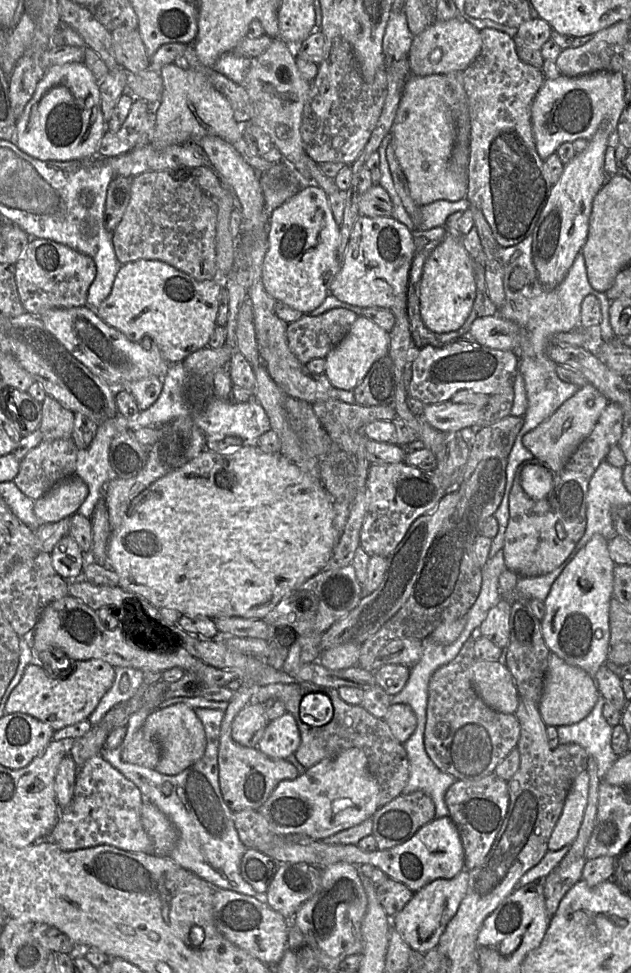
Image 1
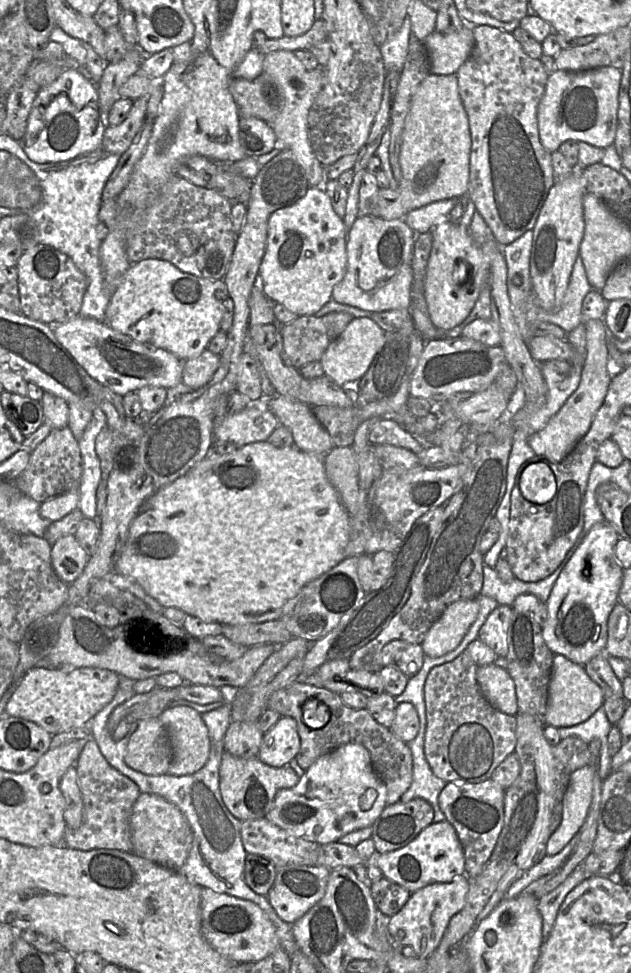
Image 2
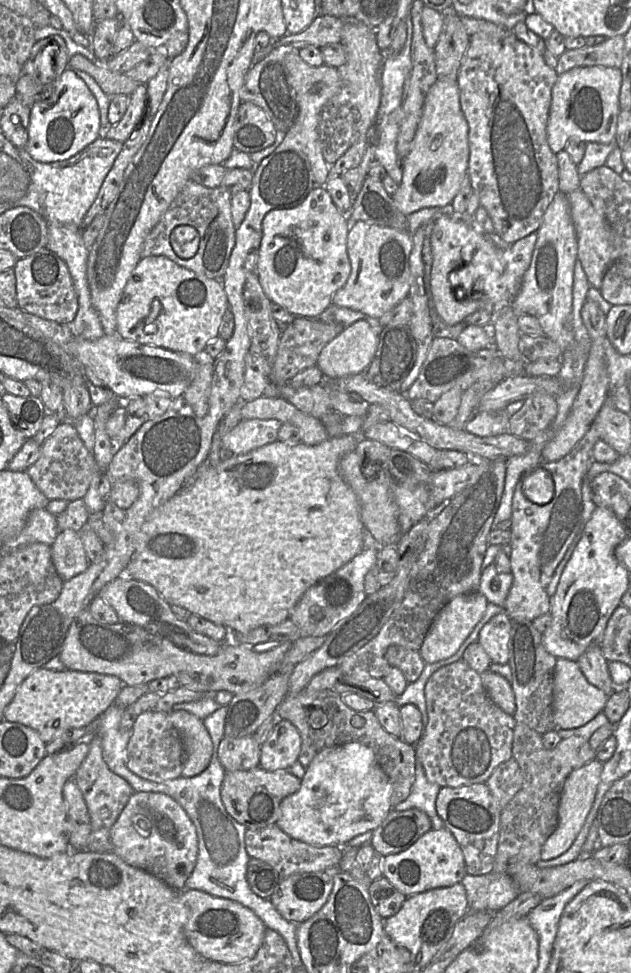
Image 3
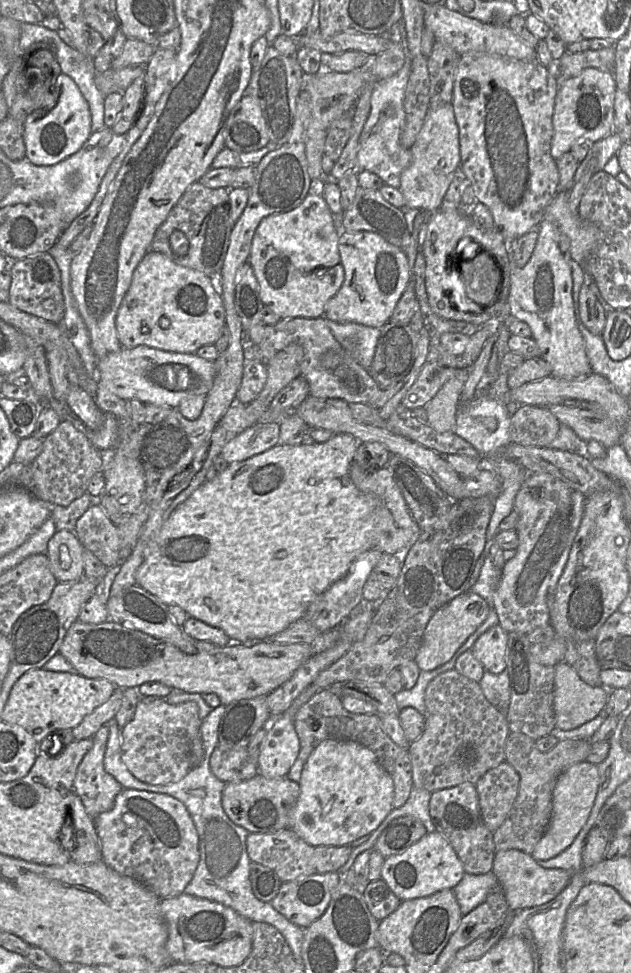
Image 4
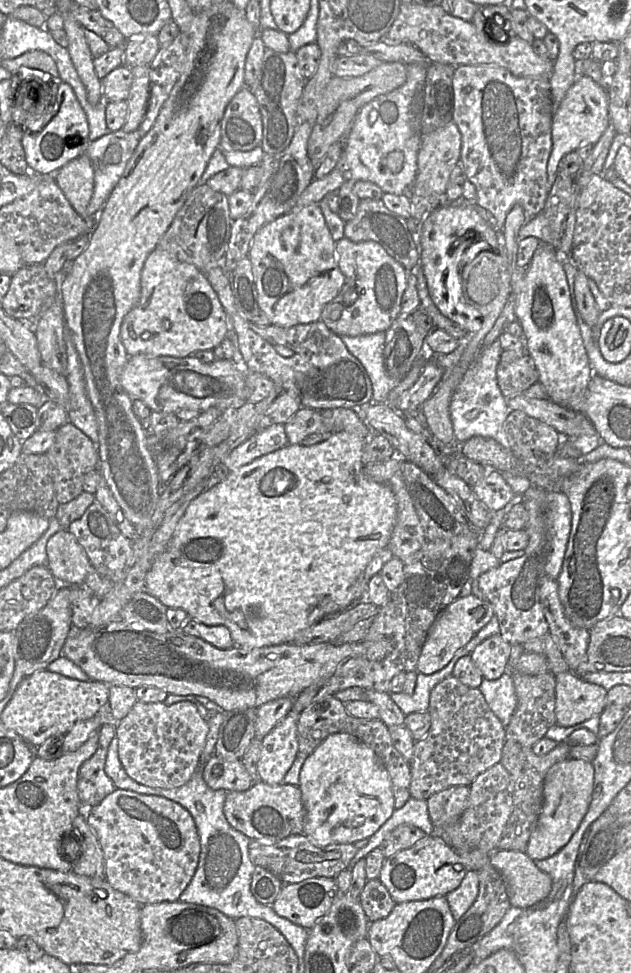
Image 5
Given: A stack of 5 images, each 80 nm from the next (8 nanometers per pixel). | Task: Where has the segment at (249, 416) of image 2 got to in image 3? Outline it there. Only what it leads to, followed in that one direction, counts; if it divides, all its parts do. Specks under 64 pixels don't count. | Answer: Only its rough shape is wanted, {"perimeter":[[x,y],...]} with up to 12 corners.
{"perimeter":[[241,420],[221,448],[246,454],[277,441],[282,423]]}

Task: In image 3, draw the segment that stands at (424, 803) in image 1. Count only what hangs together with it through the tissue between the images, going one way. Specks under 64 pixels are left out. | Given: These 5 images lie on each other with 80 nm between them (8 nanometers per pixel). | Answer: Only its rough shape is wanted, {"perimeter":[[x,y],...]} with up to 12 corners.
{"perimeter":[[390,810],[370,841],[382,857],[432,829],[422,810]]}

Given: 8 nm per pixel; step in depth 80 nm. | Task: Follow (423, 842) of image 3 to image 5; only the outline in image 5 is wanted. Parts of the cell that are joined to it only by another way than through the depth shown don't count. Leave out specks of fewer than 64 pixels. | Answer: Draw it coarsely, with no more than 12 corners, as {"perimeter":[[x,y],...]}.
{"perimeter":[[430,834],[386,858],[378,879],[398,904],[446,896],[466,873]]}

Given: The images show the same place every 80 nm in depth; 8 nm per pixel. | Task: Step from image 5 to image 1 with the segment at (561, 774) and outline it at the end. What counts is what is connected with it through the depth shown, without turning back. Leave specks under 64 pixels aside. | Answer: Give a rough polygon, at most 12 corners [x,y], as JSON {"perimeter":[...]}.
{"perimeter":[[589,775],[573,781],[548,850],[571,845],[588,803]]}

